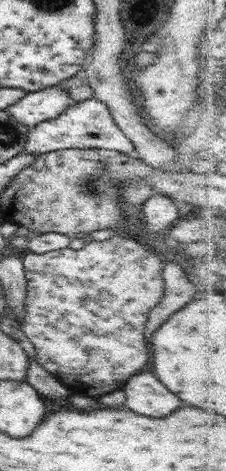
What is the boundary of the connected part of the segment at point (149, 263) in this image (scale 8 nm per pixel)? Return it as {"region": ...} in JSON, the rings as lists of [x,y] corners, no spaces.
{"region":[[[124,232],[108,240],[85,243],[80,250],[65,247],[46,253],[24,251],[22,256],[27,296],[23,316],[18,322],[35,347],[35,360],[70,387],[72,393],[96,397],[122,389],[126,379],[142,371],[148,363],[144,325],[150,309],[158,305],[164,295],[164,262],[146,245],[129,238]]]}

